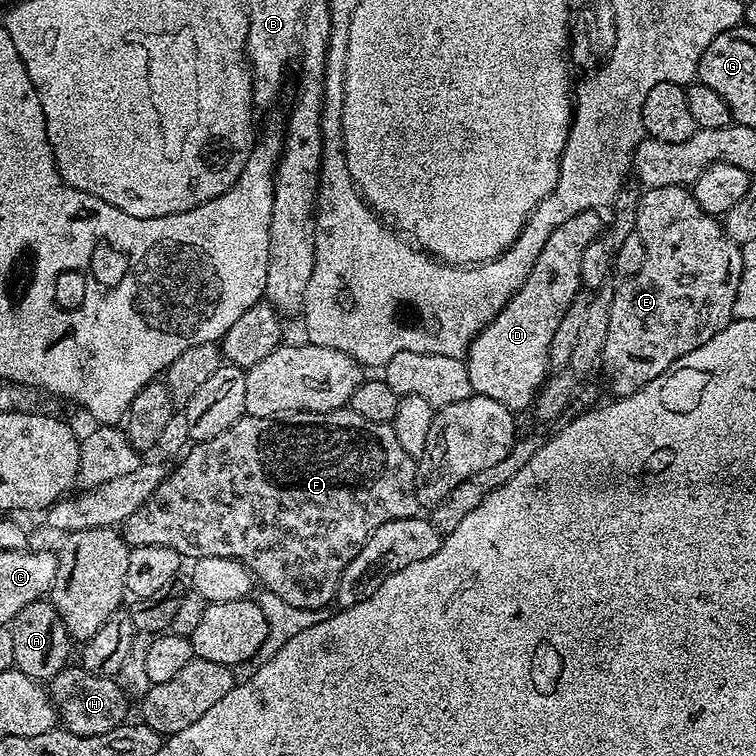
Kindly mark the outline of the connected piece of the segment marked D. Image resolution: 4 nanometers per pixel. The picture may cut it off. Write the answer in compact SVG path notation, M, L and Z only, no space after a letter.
M593 210L574 214L574 218L566 218L566 222L562 222L562 226L558 226L558 230L554 230L554 234L546 238L546 246L542 246L530 274L524 279L520 289L509 298L503 310L472 339L466 353L466 363L470 386L475 395L494 398L494 402L502 402L502 406L513 410L533 407L550 372L548 347L553 341L554 332L558 329L567 308L571 306L576 292L582 288L580 283L582 254L586 254L586 246L590 246L590 242L594 242L601 235L600 214L599 211Z

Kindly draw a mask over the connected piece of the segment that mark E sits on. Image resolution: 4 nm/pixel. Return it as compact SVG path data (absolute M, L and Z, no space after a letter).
M658 186L647 189L637 203L635 232L646 246L646 262L638 274L621 279L615 285L614 302L610 306L610 326L602 357L602 369L608 375L612 396L629 396L654 378L658 378L678 358L690 354L698 346L710 342L734 317L734 298L742 278L741 245L724 235L724 225L702 206L684 186Z

